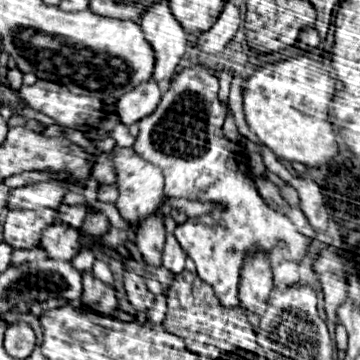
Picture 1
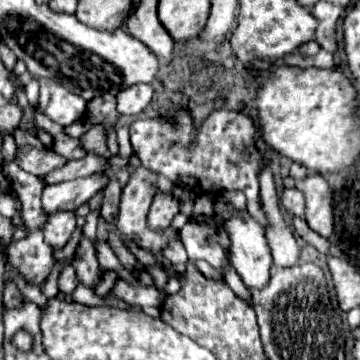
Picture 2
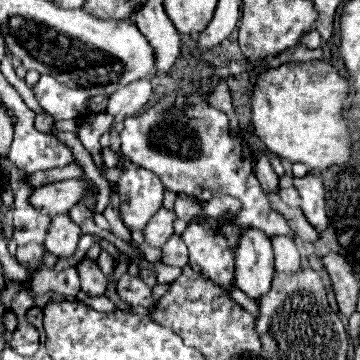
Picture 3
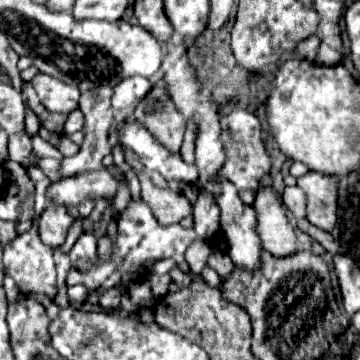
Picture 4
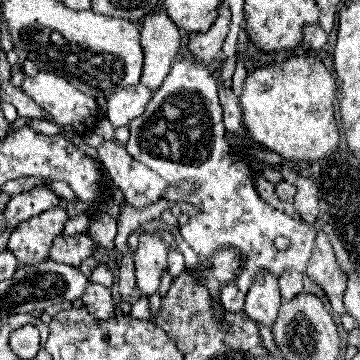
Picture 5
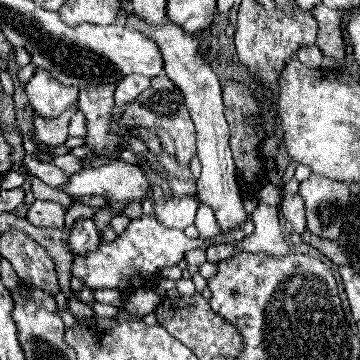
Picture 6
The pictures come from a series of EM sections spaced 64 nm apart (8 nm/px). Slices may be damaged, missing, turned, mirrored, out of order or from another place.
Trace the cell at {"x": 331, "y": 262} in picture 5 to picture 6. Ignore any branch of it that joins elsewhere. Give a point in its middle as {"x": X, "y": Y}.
{"x": 358, "y": 292}

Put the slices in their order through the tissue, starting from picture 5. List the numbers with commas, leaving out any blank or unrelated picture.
5, 1, 3, 2, 4, 6

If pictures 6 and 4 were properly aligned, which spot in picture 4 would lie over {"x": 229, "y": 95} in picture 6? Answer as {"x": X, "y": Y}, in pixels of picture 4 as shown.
{"x": 223, "y": 98}

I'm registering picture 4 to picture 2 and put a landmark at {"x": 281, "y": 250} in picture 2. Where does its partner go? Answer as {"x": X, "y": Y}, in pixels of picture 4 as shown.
{"x": 281, "y": 248}

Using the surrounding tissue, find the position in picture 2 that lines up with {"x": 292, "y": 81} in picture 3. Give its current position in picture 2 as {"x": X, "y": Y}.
{"x": 292, "y": 83}

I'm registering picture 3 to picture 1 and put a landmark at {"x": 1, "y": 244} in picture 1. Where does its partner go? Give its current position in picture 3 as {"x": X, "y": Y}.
{"x": 7, "y": 250}

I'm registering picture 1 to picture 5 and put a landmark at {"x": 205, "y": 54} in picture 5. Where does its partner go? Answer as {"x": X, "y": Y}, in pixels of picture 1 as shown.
{"x": 209, "y": 53}

